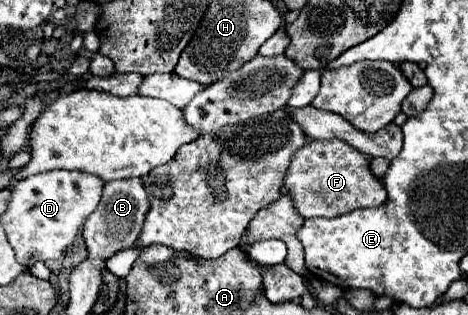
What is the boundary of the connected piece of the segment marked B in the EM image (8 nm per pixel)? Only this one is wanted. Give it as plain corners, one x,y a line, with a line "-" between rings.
138,177
106,183
102,201
100,201
98,209
86,219
86,225
84,225
84,231
82,231
86,247
88,247
88,257
90,259
94,259
94,257
108,259
114,253
132,247
134,241
138,239
140,231
142,231
142,223
144,223
144,217
146,217
148,209
150,209
148,195
146,195
144,185

